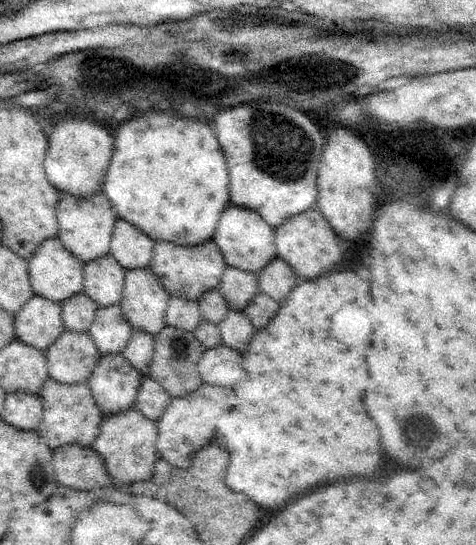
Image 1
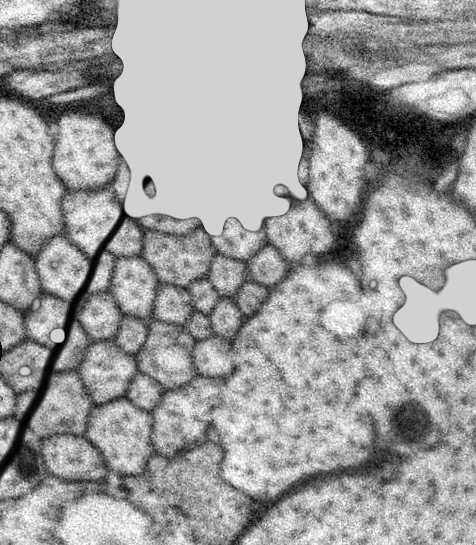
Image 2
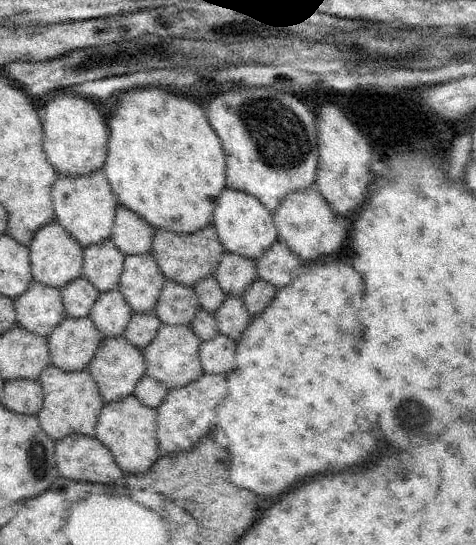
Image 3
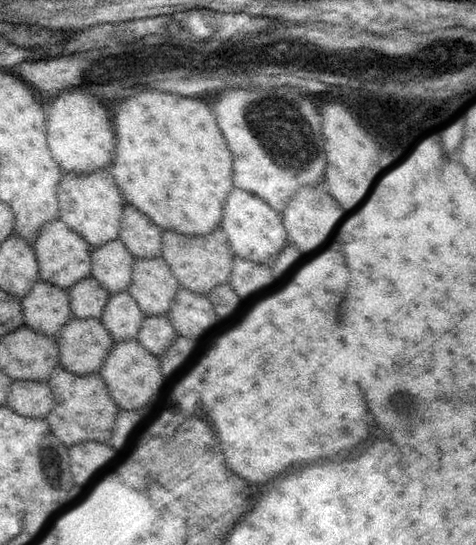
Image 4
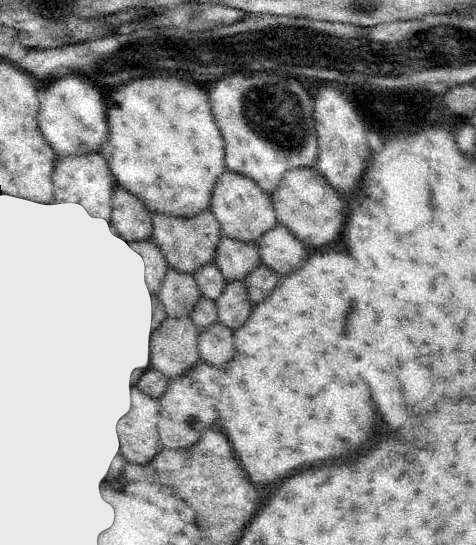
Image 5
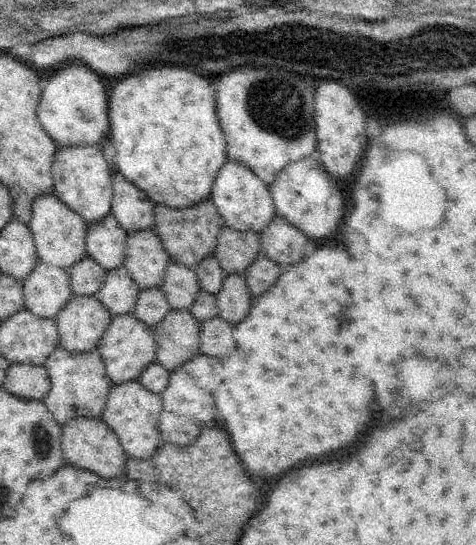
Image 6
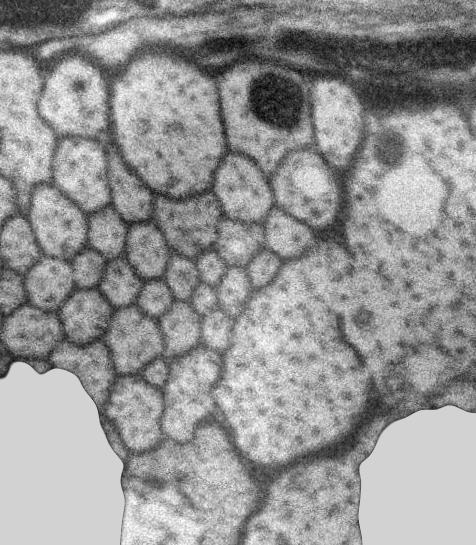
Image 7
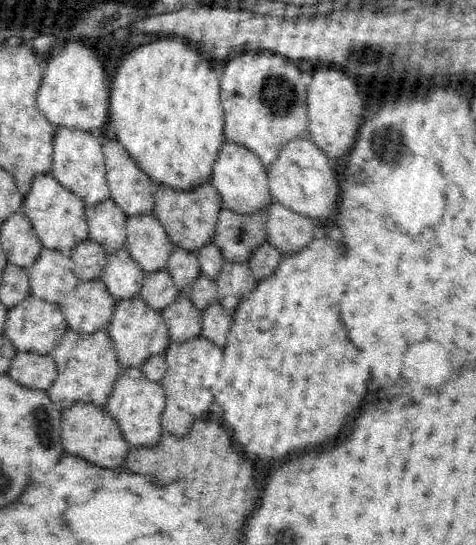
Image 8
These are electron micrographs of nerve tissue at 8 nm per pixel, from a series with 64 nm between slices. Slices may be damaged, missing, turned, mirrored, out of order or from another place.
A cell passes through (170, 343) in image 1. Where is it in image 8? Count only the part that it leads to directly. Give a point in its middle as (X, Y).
(184, 321)

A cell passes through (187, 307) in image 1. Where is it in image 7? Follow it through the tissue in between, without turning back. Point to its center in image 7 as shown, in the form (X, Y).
(183, 275)

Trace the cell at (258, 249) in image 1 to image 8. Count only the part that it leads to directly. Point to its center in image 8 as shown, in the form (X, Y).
(239, 174)

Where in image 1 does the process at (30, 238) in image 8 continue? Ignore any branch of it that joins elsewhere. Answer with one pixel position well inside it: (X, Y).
(8, 283)

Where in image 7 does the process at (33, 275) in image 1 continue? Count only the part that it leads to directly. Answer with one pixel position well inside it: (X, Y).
(61, 227)

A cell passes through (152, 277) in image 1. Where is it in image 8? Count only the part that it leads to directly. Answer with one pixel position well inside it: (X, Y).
(148, 242)

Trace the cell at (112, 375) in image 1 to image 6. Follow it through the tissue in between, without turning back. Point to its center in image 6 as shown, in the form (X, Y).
(128, 347)

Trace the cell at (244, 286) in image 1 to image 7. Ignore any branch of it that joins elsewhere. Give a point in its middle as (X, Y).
(238, 243)

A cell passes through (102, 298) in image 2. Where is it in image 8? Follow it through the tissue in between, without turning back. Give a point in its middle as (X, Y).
(122, 276)

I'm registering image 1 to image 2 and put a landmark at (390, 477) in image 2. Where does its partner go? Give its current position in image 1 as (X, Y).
(394, 479)

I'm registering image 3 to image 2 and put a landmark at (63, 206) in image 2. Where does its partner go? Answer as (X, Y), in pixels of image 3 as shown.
(55, 202)

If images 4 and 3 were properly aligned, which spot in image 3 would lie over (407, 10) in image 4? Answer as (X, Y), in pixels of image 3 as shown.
(400, 3)

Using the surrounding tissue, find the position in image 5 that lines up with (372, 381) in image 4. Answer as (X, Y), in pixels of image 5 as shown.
(382, 391)

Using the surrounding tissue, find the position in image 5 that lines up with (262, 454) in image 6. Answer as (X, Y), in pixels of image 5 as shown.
(262, 454)

